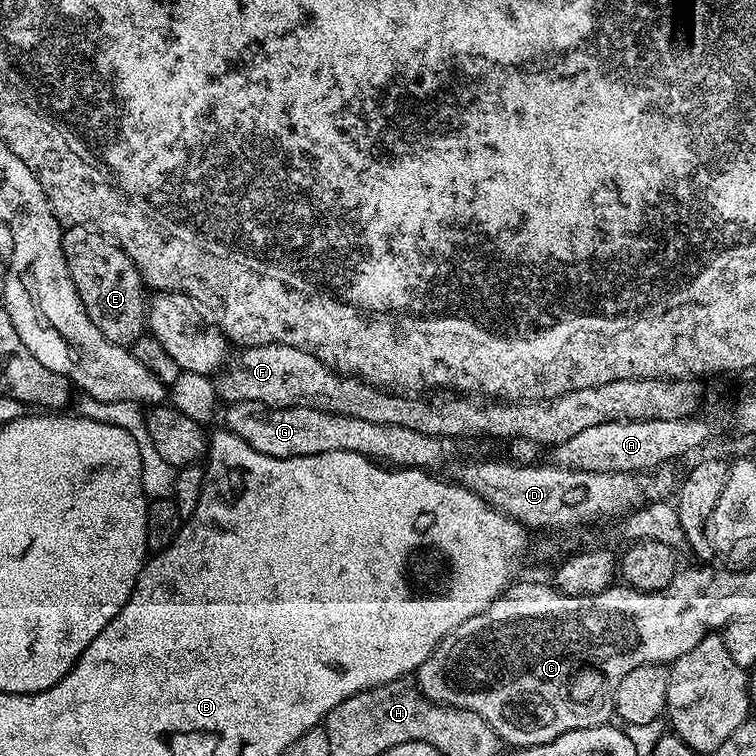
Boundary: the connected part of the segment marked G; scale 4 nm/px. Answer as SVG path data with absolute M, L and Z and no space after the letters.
M238 401L229 403L227 431L233 432L242 442L246 442L254 450L266 454L270 458L302 458L303 456L317 456L318 454L330 454L331 452L353 452L362 454L370 460L387 462L392 466L435 469L445 462L448 452L441 437L427 436L418 430L407 429L406 426L376 425L374 422L354 418L346 414L330 413L326 410L307 408L294 405L292 408L272 408L260 401Z

